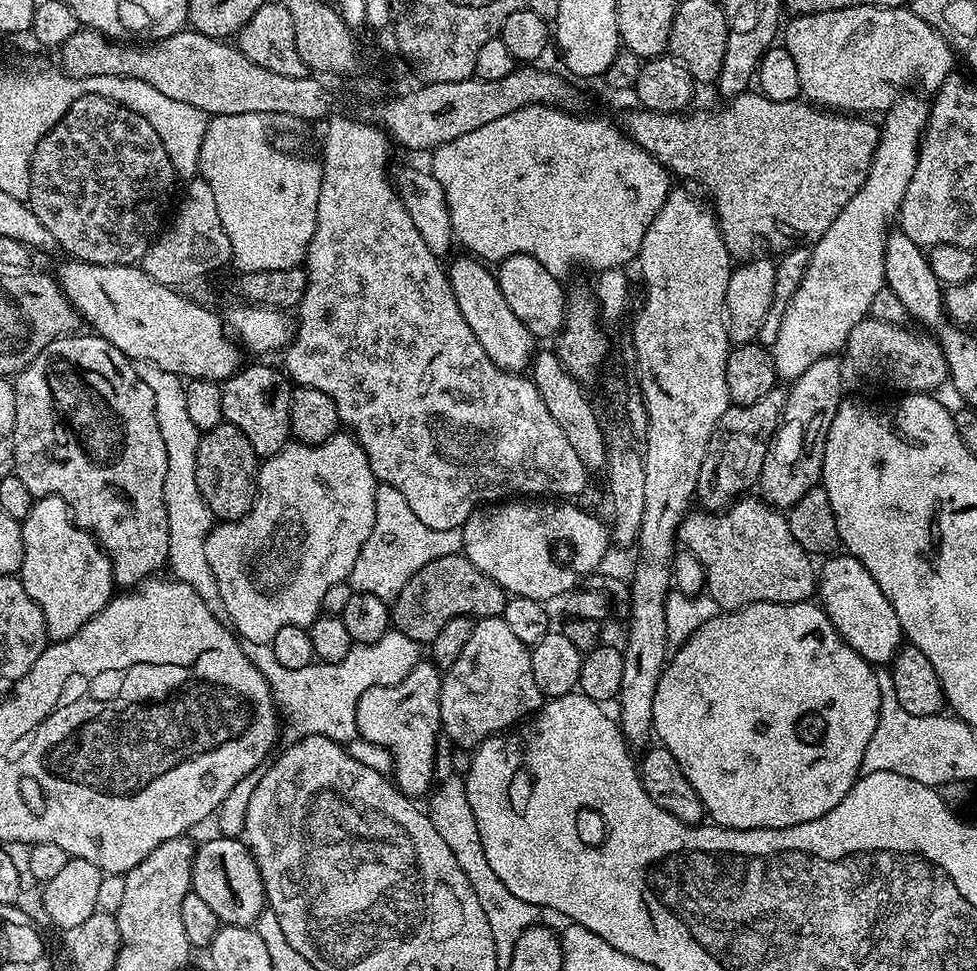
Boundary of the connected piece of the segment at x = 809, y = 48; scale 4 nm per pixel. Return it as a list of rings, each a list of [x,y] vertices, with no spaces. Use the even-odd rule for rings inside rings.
[[[854,6],[844,10],[826,10],[809,16],[797,16],[789,21],[782,32],[782,47],[789,52],[798,68],[801,93],[813,105],[823,106],[828,110],[839,110],[844,114],[887,112],[896,97],[907,89],[904,87],[912,79],[916,79],[922,87],[929,90],[938,89],[945,78],[953,75],[952,63],[958,60],[957,53],[952,45],[942,38],[942,34],[926,26],[926,22],[915,16],[908,6],[903,8]]]

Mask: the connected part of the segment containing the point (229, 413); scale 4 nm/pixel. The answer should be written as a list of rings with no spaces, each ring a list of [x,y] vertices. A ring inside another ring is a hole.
[[[252,364],[241,367],[228,380],[222,384],[222,414],[227,423],[238,426],[242,434],[246,434],[246,439],[250,441],[250,446],[254,446],[257,457],[267,458],[278,454],[284,445],[289,443],[292,436],[290,426],[290,406],[292,405],[292,389],[289,377],[285,375],[279,367],[271,368],[268,364]]]

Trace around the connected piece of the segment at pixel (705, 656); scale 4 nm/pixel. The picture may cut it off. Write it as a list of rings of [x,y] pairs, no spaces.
[[[758,602],[747,604],[745,608],[717,611],[710,622],[702,622],[702,626],[698,626],[698,630],[690,634],[687,642],[671,653],[654,694],[652,727],[655,739],[660,739],[657,741],[668,748],[670,754],[674,754],[682,774],[686,774],[690,786],[698,790],[698,798],[702,798],[707,819],[713,825],[721,828],[793,828],[802,822],[822,818],[827,812],[834,810],[834,806],[838,806],[838,802],[842,802],[842,798],[846,798],[848,791],[855,786],[866,746],[870,746],[870,738],[874,738],[874,730],[878,726],[879,713],[877,669],[863,660],[841,638],[819,603]]]

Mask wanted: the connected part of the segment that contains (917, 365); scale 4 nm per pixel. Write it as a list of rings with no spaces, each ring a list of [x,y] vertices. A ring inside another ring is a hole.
[[[866,318],[850,330],[846,353],[852,368],[860,376],[865,376],[872,384],[885,384],[896,394],[923,392],[935,393],[948,380],[946,358],[940,343],[931,335],[903,324],[887,324],[873,318]]]

